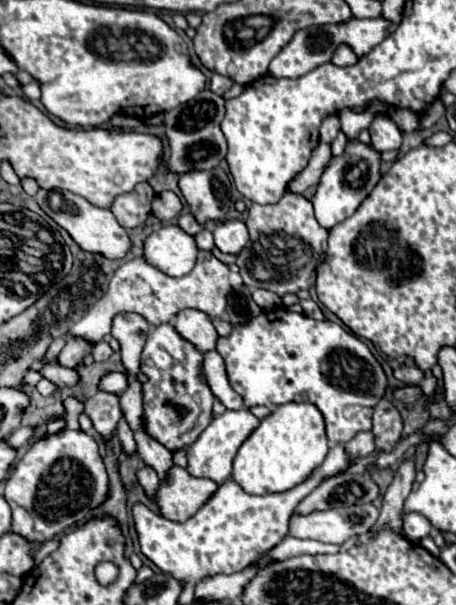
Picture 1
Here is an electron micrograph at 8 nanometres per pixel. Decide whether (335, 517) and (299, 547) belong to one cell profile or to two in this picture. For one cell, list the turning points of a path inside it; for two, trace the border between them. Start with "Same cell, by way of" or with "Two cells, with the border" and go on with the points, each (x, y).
Two cells, with the border (287, 535), (293, 536), (294, 538), (319, 540), (320, 542), (341, 545)

